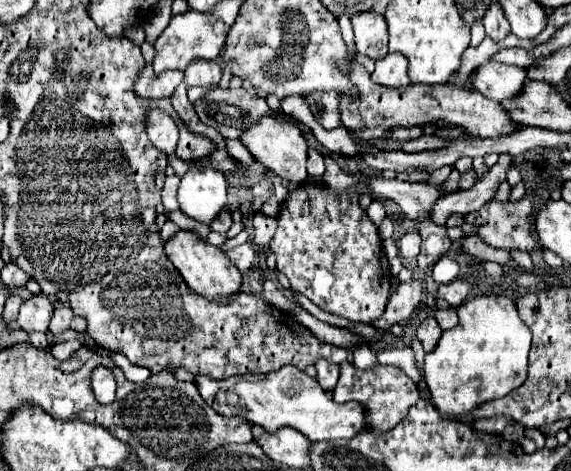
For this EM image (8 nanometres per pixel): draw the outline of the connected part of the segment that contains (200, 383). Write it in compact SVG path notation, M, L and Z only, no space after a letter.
M293 365L279 369L277 373L260 375L235 375L227 379L211 379L209 375L195 375L195 385L203 395L203 401L219 415L239 415L249 423L261 425L265 431L277 431L281 427L293 427L307 435L311 441L323 439L351 439L359 431L367 429L367 411L361 403L335 403L327 391L323 391L317 379L309 377Z

